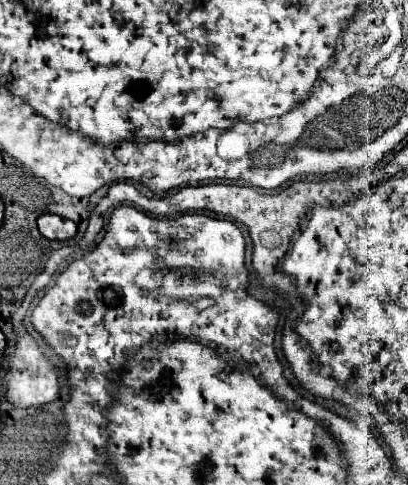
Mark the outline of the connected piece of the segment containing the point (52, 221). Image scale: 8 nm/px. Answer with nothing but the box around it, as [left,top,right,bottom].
[37,214,77,240]

